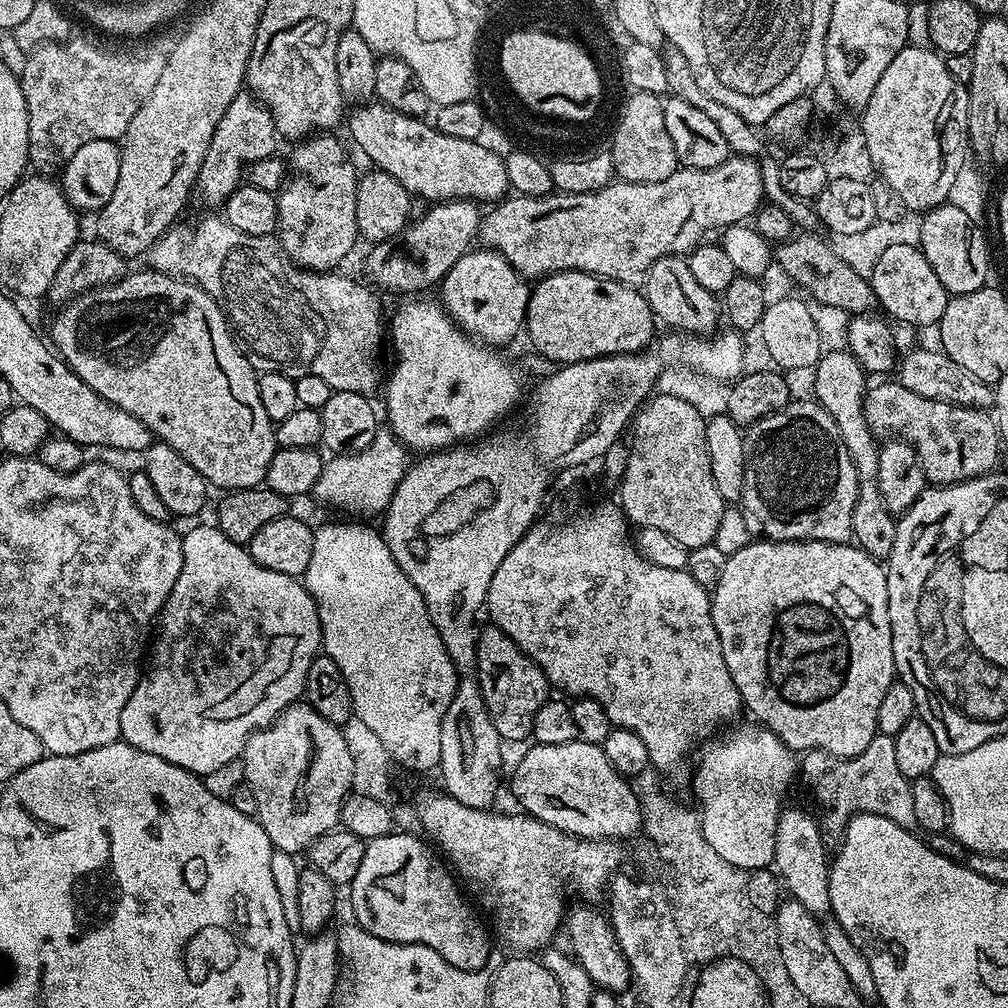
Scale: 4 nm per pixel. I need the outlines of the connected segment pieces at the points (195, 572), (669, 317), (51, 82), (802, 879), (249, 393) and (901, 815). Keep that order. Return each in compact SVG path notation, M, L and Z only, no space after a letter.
M200 524L197 528L190 529L188 533L186 531L183 533L182 570L178 570L178 582L174 582L174 590L170 590L170 598L166 598L164 608L160 612L146 667L134 686L134 694L130 694L130 702L126 702L122 710L120 723L120 734L125 744L134 746L146 754L158 754L158 758L166 758L166 762L182 766L182 770L192 772L201 778L210 774L210 770L226 766L226 762L241 759L245 740L258 729L273 724L281 712L303 697L306 674L322 652L320 615L316 612L316 601L309 596L303 583L297 577L278 574L278 570L266 570L266 566L258 566L258 562L254 562L245 545L230 542L230 538L226 538L226 534L222 534L220 528L208 524Z
M663 256L654 262L650 268L642 284L642 291L647 298L648 304L651 306L653 317L659 322L668 325L669 329L687 333L695 336L706 336L713 333L717 327L717 322L720 322L722 310L719 299L715 293L712 293L704 286L699 285L690 271L690 266L685 257L681 256Z
M76 34L63 42L45 42L27 53L25 60L28 61L18 75L28 111L28 158L37 173L59 173L86 142L119 141L130 126L130 118L134 118L142 102L150 98L150 90L154 90L168 61L169 49L160 44L142 44L146 42L106 43L110 44L99 44Z
M785 807L781 811L776 827L775 871L782 877L782 884L787 895L801 903L806 910L813 913L817 920L822 922L826 944L830 946L831 953L842 966L843 973L849 978L850 984L860 995L861 1000L864 1002L879 1001L878 986L874 986L874 974L870 974L870 962L866 962L862 950L858 950L858 946L854 946L854 942L850 942L850 938L842 930L836 917L830 914L832 910L828 889L830 856L829 853L824 853L823 839L825 840L825 837L822 835L821 825L817 821L816 824L812 821L810 813L803 812L800 808Z
M129 271L128 275L122 277L118 283L96 288L85 296L77 296L74 302L63 305L57 311L60 313L52 320L51 347L58 353L60 359L74 370L74 374L78 374L78 378L82 378L82 382L90 386L90 390L106 398L106 402L110 402L116 408L126 410L126 414L134 414L134 418L138 418L138 422L146 425L159 443L174 446L174 450L178 450L178 454L182 454L182 458L186 458L186 462L190 462L190 466L194 466L194 470L198 470L198 474L202 474L202 478L207 480L213 489L261 487L267 481L268 467L278 447L276 430L272 420L266 418L262 397L258 394L256 381L258 373L250 366L250 362L244 357L244 351L237 344L228 317L224 315L218 302L214 302L214 298L210 298L206 290L202 290L191 280L186 280L183 276L168 276L164 272L143 271Z
M876 735L870 742L870 746L866 746L866 750L862 750L862 754L847 758L829 756L827 752L815 748L799 757L798 772L802 780L804 776L804 784L812 791L813 798L825 808L822 828L829 837L831 837L830 835L839 837L858 812L869 812L878 814L882 818L890 818L894 822L898 822L898 826L909 830L917 827L912 784L902 774L902 770L898 770L898 762L894 762L894 742L890 736Z

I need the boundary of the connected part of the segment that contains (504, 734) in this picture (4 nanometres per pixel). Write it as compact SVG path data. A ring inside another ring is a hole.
M495 626L481 627L480 637L476 643L476 674L480 682L480 689L488 707L490 718L494 722L494 730L498 730L501 741L528 740L532 735L534 714L542 710L542 706L550 699L550 685L544 677L544 671L522 651L518 645L500 628Z

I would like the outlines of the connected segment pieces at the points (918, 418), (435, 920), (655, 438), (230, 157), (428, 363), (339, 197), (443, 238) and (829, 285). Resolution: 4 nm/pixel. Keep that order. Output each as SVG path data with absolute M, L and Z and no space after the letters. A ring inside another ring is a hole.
M898 382L876 384L864 394L864 417L880 438L905 440L918 454L925 481L932 486L961 484L975 476L985 476L997 467L1002 441L999 427L982 408L963 408L938 402L906 390Z
M393 830L386 836L379 836L365 843L362 866L358 866L358 874L354 874L350 885L355 923L386 942L426 946L442 954L442 958L446 958L446 962L450 962L450 966L455 968L487 969L488 959L492 956L492 944L488 941L489 929L480 925L479 918L472 913L473 905L464 901L465 893L449 865L429 848L418 837L407 836L399 830Z
M656 394L640 405L630 424L629 461L625 476L618 483L619 507L637 529L654 527L686 549L707 549L714 534L718 534L718 522L722 522L726 502L722 494L718 494L718 486L714 486L714 474L710 474L710 454L706 454L706 417L698 414L698 410L694 410L694 406L679 394Z
M241 90L234 98L234 102L230 102L230 106L226 109L226 114L222 114L222 119L218 122L218 130L214 130L214 138L210 138L210 150L206 150L206 158L202 162L202 170L200 171L199 191L204 191L204 196L210 203L216 204L216 206L223 205L229 194L235 188L240 187L245 179L246 169L255 160L271 156L277 151L276 140L278 141L278 133L276 123L272 117L272 111L268 109L264 101L257 100L251 91Z
M412 298L409 304L404 304L392 316L392 324L390 320L390 336L392 332L392 344L396 350L396 365L392 368L392 377L387 377L386 383L383 385L384 392L384 408L388 411L387 427L395 434L397 440L404 445L405 448L416 454L431 454L433 452L443 452L450 448L463 445L465 442L475 441L477 438L483 437L493 426L499 422L503 416L508 416L516 408L516 403L520 400L520 376L512 369L512 364L503 356L503 351L497 350L495 347L489 346L468 335L464 329L459 328L454 323L451 316L444 310L443 303L437 302L435 299L424 300L428 298Z
M313 134L293 148L290 175L276 196L280 247L299 268L310 272L339 269L360 236L358 214L354 214L358 171L332 134Z
M441 200L429 208L432 209L421 220L413 219L397 239L383 240L382 243L369 247L364 268L368 271L367 279L377 289L412 292L408 294L427 293L424 291L427 288L435 289L450 270L450 266L454 266L454 262L458 262L458 258L465 256L473 247L480 235L482 219L482 208L477 201Z
M796 234L791 240L775 245L774 264L780 267L794 283L805 288L814 299L828 308L841 308L852 316L871 313L877 307L876 295L871 283L862 274L850 270L838 254L834 254L831 243L820 234Z

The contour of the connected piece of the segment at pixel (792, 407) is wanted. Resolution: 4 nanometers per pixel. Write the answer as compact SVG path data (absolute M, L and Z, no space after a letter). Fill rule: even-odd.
M796 398L756 424L747 425L744 449L746 462L738 507L742 518L746 518L749 537L765 540L817 540L831 544L846 544L852 540L854 502L858 500L860 479L842 442L840 427L819 402L812 398Z

